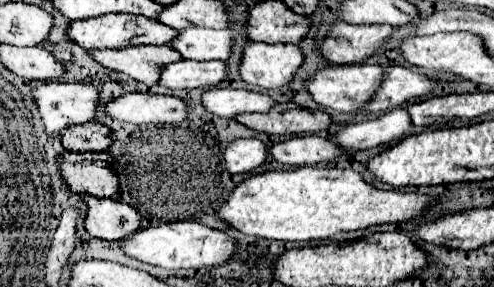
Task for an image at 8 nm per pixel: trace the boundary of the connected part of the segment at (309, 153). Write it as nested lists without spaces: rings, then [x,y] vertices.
[[[294,136],[272,144],[268,152],[274,160],[290,166],[312,166],[316,162],[330,162],[340,154],[350,154],[320,136]]]

